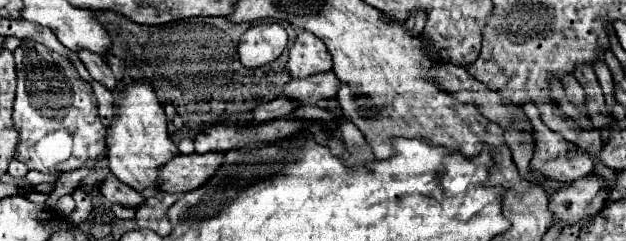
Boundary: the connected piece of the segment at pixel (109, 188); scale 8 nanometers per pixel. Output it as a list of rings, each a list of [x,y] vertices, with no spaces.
[[[109,174],[99,184],[99,190],[107,198],[107,202],[111,202],[111,204],[123,204],[127,208],[137,208],[139,204],[143,204],[143,196],[137,190],[133,190],[131,186],[119,182],[113,174]]]

